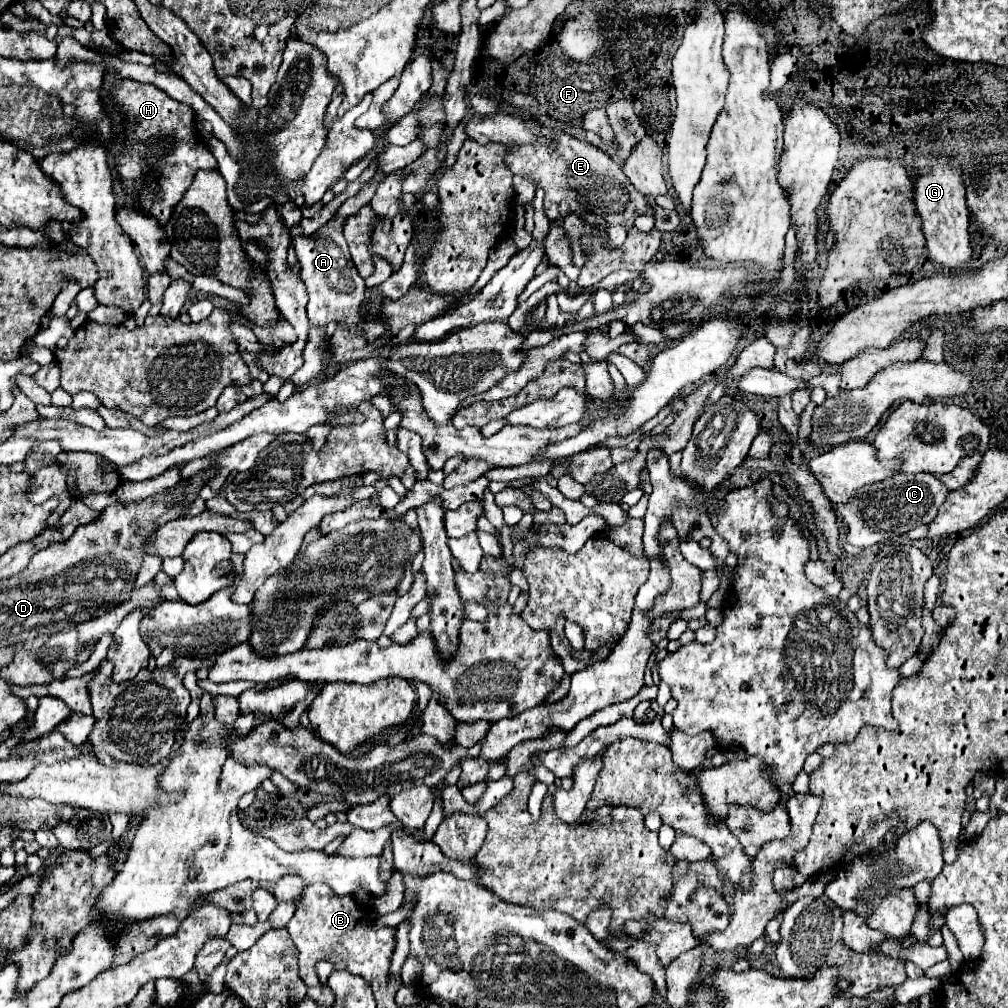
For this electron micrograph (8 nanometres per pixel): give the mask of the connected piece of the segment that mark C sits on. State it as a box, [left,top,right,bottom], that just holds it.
[838,474,950,548]

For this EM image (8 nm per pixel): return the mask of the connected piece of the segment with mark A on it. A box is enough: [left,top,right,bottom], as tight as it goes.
[290,212,364,326]

